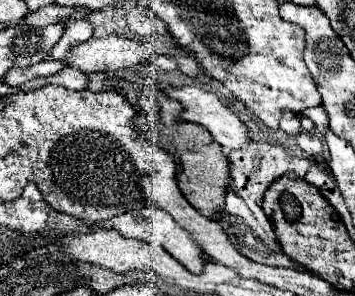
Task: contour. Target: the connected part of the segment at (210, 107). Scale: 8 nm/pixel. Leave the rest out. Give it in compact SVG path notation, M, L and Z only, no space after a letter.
M150 79L150 85L148 85L152 91L160 91L164 93L166 97L170 99L176 99L184 111L178 115L180 121L190 121L190 123L198 123L202 127L206 127L212 137L224 147L224 149L238 149L242 145L246 145L250 141L250 135L248 135L248 129L246 125L236 117L234 109L232 107L226 107L224 103L220 103L220 99L214 95L214 93L208 93L196 85L186 85L186 87L172 87L172 85L166 85L162 81L156 81L156 79Z

